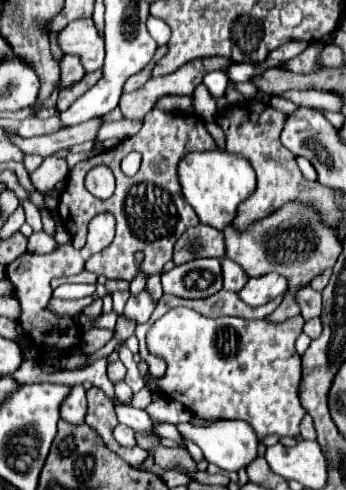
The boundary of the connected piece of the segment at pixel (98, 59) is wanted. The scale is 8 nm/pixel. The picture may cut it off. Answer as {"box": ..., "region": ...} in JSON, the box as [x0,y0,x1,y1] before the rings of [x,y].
{"box":[57,19,103,73],"region":[[[93,19],[71,21],[57,33],[57,45],[61,53],[81,57],[81,65],[87,73],[103,67],[103,39],[99,39]]]}

